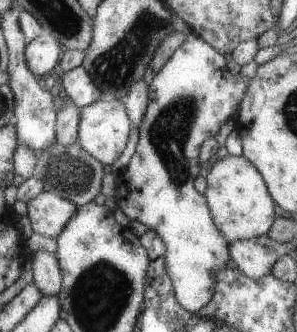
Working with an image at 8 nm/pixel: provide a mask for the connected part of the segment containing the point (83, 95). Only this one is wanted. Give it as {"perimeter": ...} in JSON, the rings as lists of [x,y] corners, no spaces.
{"perimeter":[[[80,66],[61,73],[61,86],[66,98],[77,108],[88,106],[91,102],[101,99],[99,88],[93,84],[91,76]]]}

